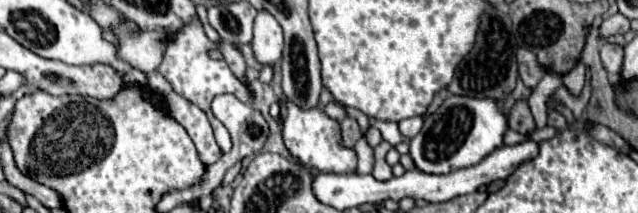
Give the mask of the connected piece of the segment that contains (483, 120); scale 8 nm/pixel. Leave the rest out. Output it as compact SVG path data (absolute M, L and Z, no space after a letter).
M450 95L436 109L436 113L424 117L420 133L410 141L410 155L416 167L424 173L452 173L480 163L486 155L502 147L506 129L508 117L502 113L498 99Z

